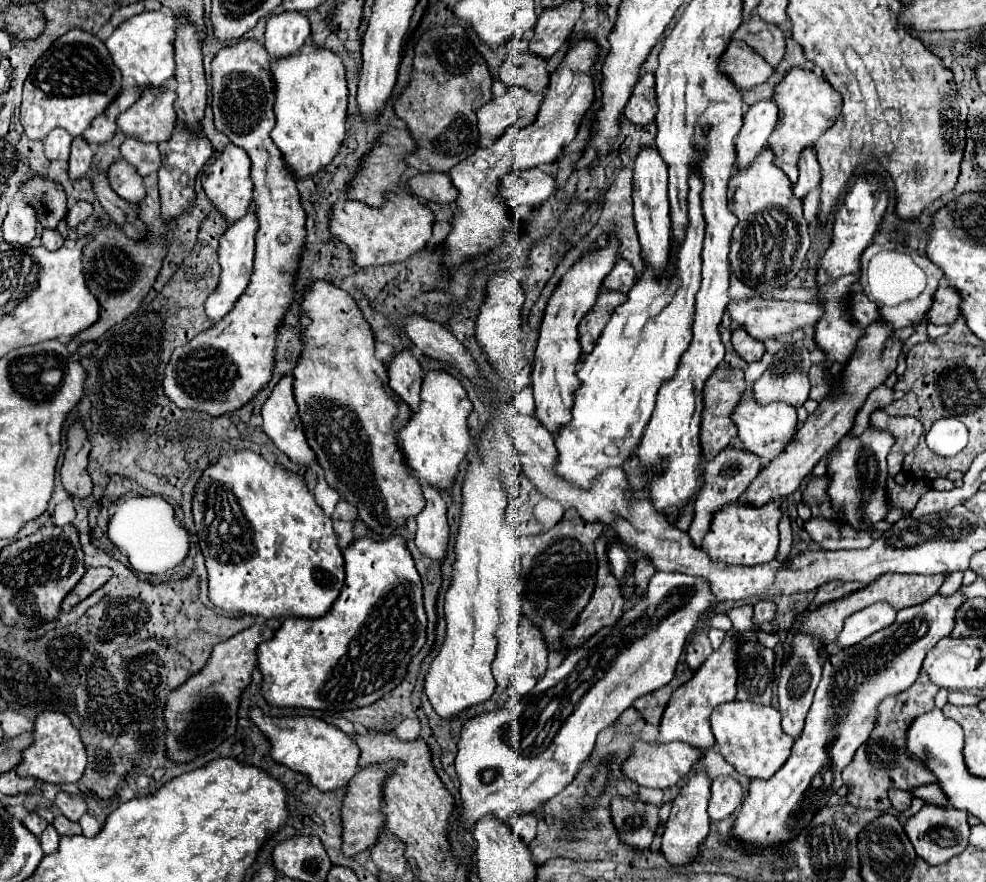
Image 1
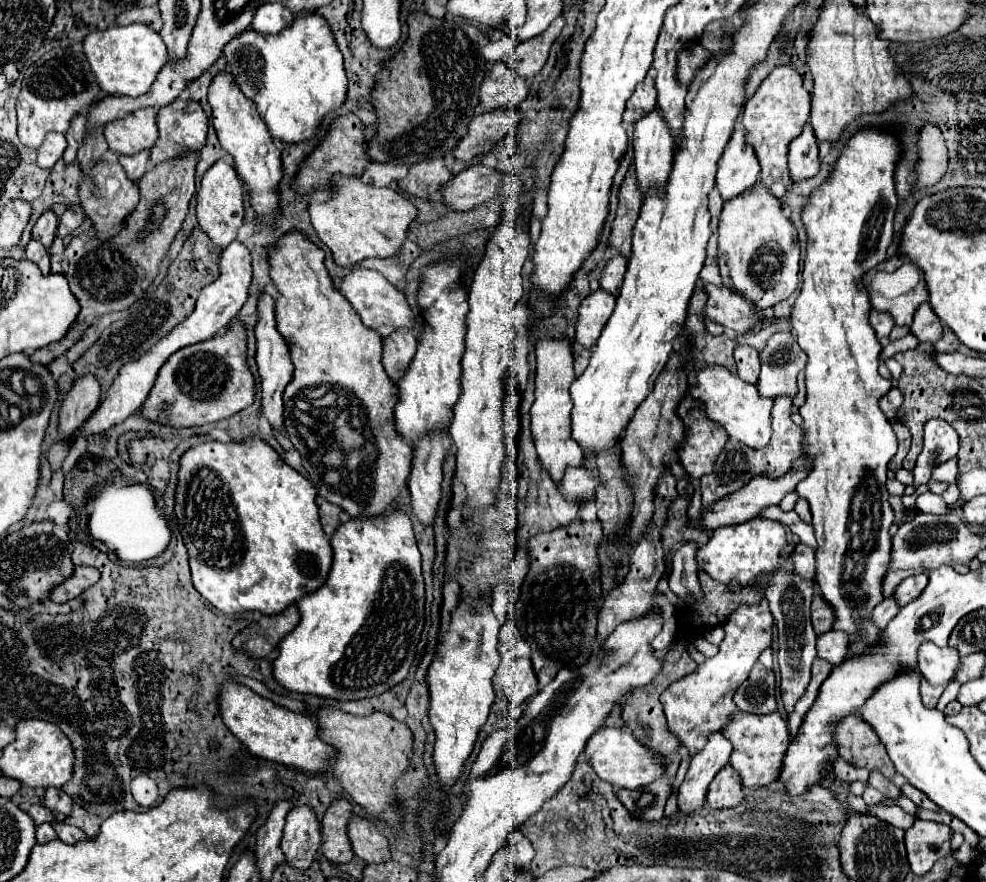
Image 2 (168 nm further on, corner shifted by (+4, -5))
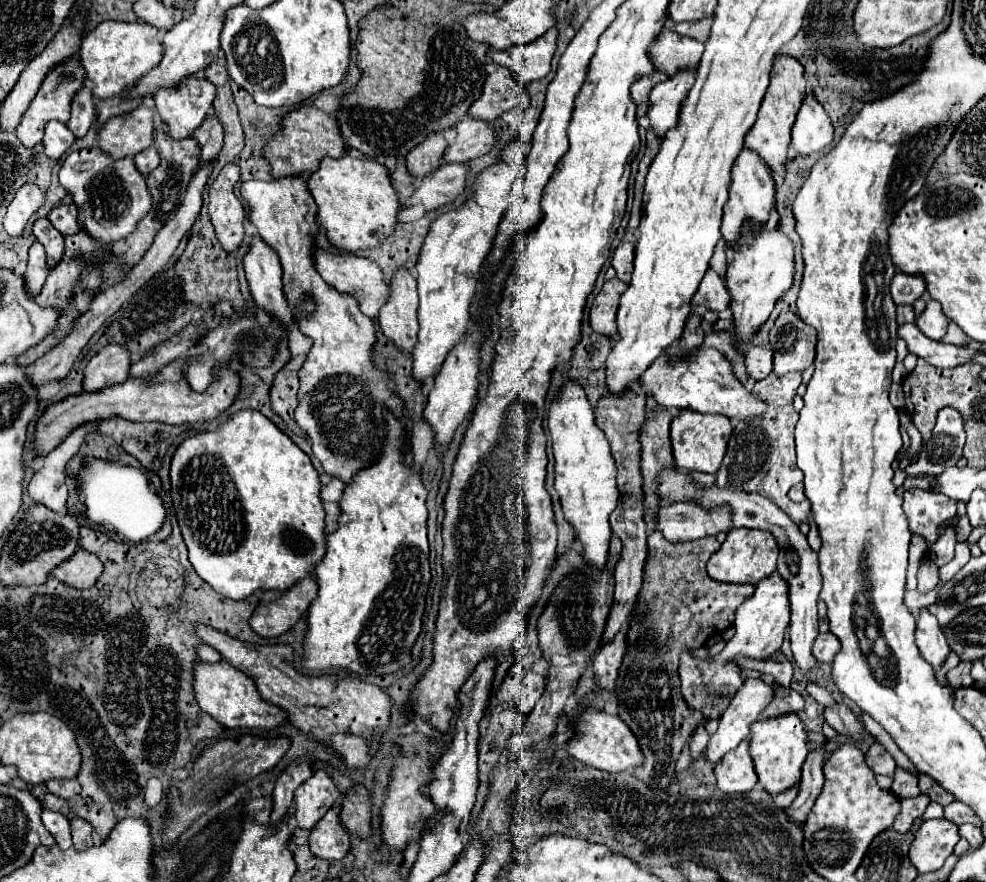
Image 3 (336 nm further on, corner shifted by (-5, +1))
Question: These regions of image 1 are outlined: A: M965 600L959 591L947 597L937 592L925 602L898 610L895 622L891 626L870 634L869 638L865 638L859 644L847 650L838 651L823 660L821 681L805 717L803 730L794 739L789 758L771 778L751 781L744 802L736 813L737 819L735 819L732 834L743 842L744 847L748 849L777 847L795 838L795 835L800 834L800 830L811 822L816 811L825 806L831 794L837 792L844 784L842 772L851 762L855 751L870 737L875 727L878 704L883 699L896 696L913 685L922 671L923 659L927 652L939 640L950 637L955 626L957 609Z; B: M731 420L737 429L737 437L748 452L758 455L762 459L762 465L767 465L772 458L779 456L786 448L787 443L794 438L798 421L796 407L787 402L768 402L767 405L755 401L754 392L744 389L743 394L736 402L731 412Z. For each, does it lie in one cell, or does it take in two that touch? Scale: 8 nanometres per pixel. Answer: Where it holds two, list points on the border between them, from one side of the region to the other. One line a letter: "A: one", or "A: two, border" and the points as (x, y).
A: one
B: one

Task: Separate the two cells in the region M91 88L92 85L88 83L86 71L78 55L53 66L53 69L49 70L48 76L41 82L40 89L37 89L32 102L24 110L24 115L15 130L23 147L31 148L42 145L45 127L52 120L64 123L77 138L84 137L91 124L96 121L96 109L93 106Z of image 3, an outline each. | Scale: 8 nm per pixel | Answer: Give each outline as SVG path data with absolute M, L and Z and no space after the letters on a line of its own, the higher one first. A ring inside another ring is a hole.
M78 55L53 66L53 69L49 70L48 76L41 82L40 89L37 89L32 102L24 110L24 115L22 115L18 128L15 130L23 147L31 148L42 145L45 127L49 121L66 122L70 118L72 97L75 96L77 89L87 83L87 74Z
M87 83L76 90L72 97L70 118L64 122L64 125L74 133L77 138L84 137L96 121L96 109L93 106L93 95L91 93L92 85Z

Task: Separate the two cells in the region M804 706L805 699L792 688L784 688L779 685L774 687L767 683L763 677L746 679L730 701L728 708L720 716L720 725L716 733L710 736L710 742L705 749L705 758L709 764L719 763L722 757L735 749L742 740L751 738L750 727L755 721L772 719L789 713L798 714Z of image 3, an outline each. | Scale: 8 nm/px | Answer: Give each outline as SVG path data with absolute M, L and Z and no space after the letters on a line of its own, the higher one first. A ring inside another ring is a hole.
M763 677L758 679L748 678L744 681L730 701L728 708L720 716L718 730L710 736L710 742L705 749L705 758L709 761L709 764L719 763L722 757L735 749L742 740L751 738L750 727L755 721L761 720L762 712L767 705L770 705L772 698L774 698L774 685L767 683Z
M776 685L774 687L774 698L762 712L761 720L772 719L789 713L798 714L804 706L805 699L800 693L792 688Z

